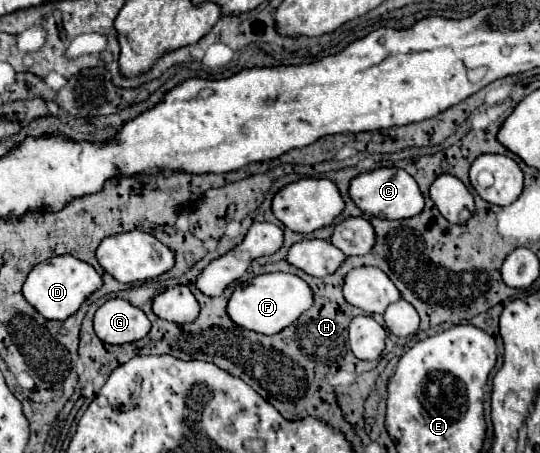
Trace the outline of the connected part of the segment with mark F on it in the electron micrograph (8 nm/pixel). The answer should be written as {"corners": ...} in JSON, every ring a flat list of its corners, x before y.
{"corners":[[266,273,236,285,232,297,228,299,226,313,236,325,244,329,250,329,262,335,274,335,274,333,280,333,290,323,294,323,304,311,312,307,312,303,314,303,312,291,300,277,288,275,288,273]]}

